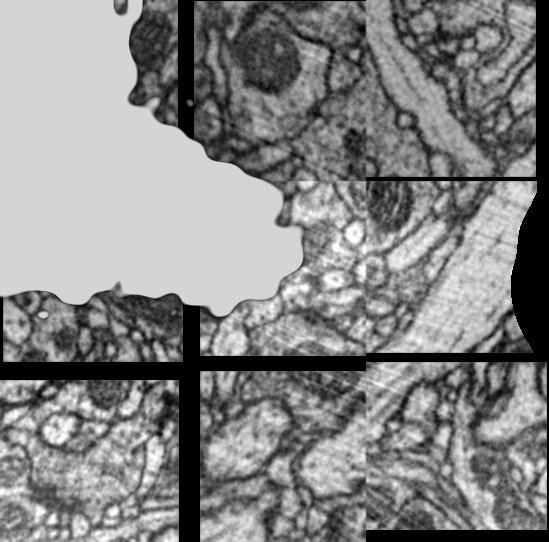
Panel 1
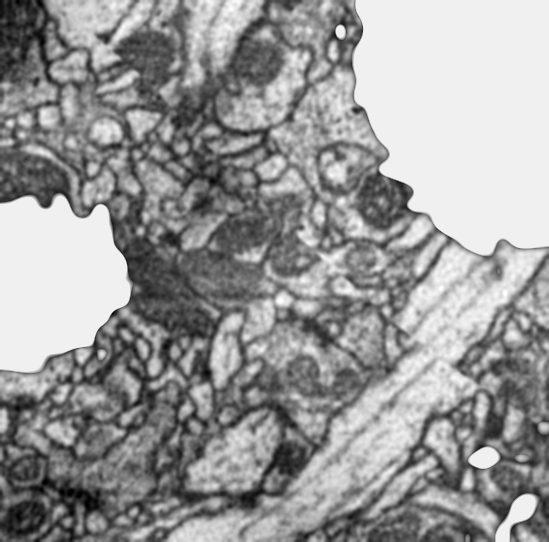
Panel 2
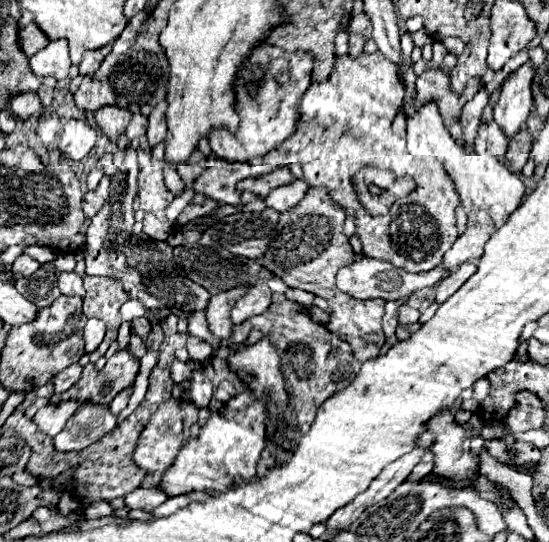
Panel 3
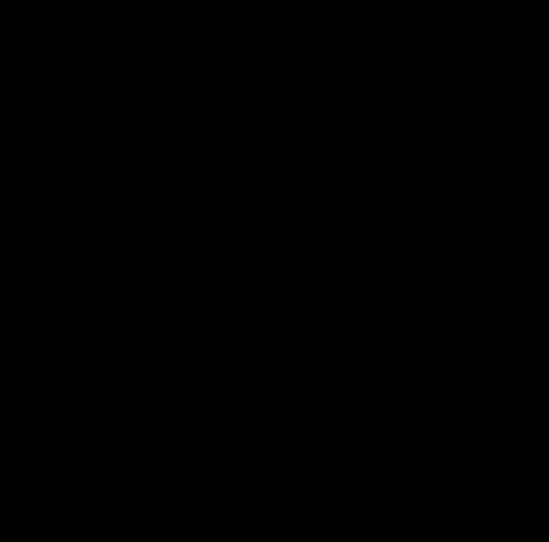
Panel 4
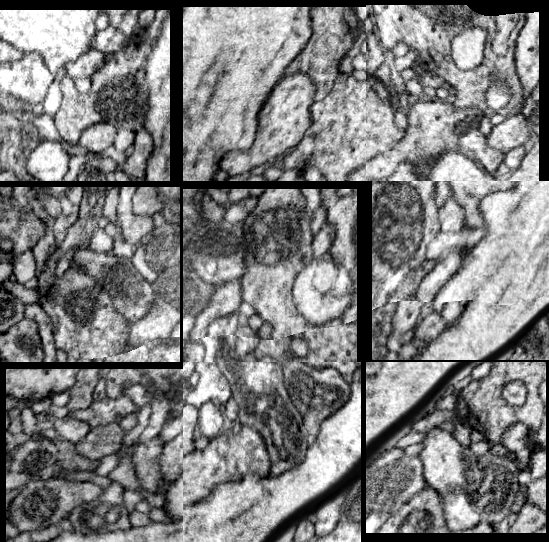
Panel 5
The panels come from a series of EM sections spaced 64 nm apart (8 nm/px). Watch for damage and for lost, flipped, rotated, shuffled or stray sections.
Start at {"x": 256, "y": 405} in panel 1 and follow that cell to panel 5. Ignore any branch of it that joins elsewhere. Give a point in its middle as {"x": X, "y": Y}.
{"x": 229, "y": 457}

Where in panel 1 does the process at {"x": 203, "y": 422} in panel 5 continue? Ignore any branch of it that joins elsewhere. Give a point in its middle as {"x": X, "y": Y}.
{"x": 206, "y": 390}

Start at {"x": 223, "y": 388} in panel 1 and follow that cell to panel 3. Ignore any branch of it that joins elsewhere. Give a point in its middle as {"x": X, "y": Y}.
{"x": 219, "y": 309}

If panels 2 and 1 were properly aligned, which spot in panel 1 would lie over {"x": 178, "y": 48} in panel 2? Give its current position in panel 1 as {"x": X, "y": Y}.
{"x": 172, "y": 28}

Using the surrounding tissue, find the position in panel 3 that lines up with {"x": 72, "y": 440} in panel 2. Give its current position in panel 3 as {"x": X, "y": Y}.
{"x": 63, "y": 425}

